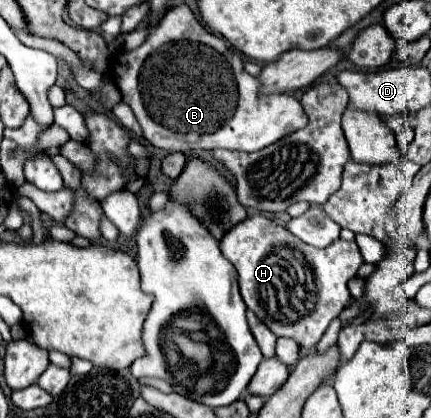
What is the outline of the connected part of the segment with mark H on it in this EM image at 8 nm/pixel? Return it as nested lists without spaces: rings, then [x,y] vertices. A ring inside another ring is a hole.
[[[254,215],[238,223],[220,241],[222,255],[236,267],[240,293],[250,311],[276,335],[290,337],[300,347],[314,347],[326,327],[352,301],[348,281],[364,263],[356,241],[336,239],[324,249],[298,241],[276,221]]]

